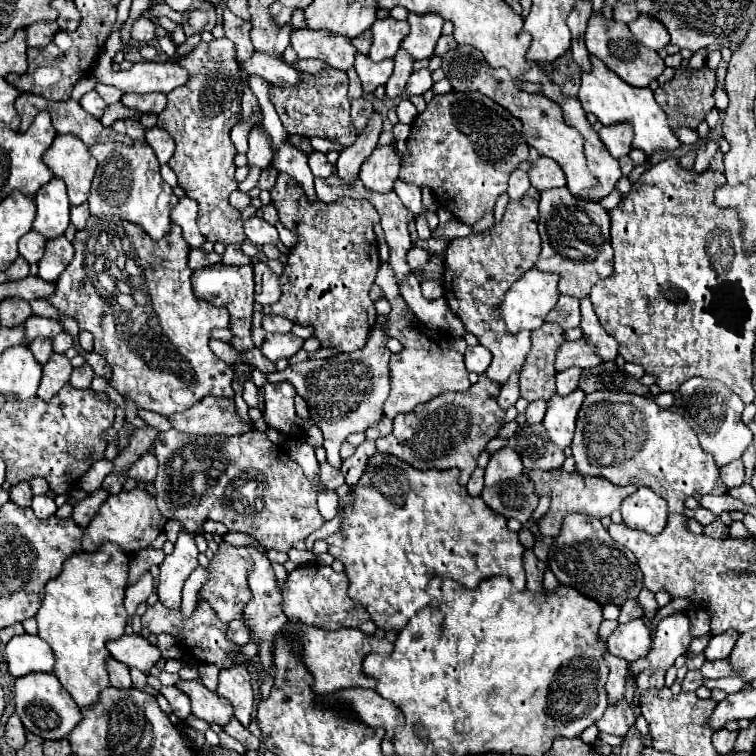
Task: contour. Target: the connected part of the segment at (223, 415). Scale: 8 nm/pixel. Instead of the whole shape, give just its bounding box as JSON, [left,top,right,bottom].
[168,396,254,436]

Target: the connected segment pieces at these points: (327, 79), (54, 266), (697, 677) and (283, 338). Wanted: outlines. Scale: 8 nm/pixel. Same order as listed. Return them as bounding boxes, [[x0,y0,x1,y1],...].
[[270,66,356,148],[38,236,74,282],[682,670,704,692],[260,332,304,362]]

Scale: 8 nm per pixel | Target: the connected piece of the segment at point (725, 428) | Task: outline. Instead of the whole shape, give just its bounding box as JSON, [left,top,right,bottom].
[678,378,752,466]

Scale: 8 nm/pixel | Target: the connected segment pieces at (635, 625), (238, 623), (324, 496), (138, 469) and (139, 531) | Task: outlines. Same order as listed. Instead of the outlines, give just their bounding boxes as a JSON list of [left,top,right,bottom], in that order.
[[608,618,652,662],[226,618,250,646],[318,492,338,520],[128,452,158,484],[82,486,168,554]]

